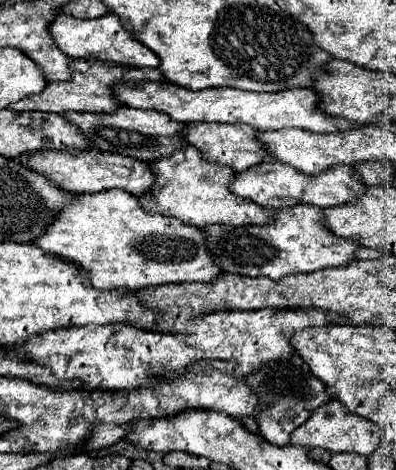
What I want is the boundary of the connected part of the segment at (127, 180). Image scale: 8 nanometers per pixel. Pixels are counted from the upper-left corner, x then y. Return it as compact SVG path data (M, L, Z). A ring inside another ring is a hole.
M46 151L42 155L22 155L20 163L24 167L30 167L32 171L38 171L52 183L56 183L60 189L68 193L100 193L108 189L124 189L128 193L134 193L136 197L146 193L152 185L152 169L148 163L138 161L134 157L114 155L110 151L78 151L78 155L70 155L70 151Z

